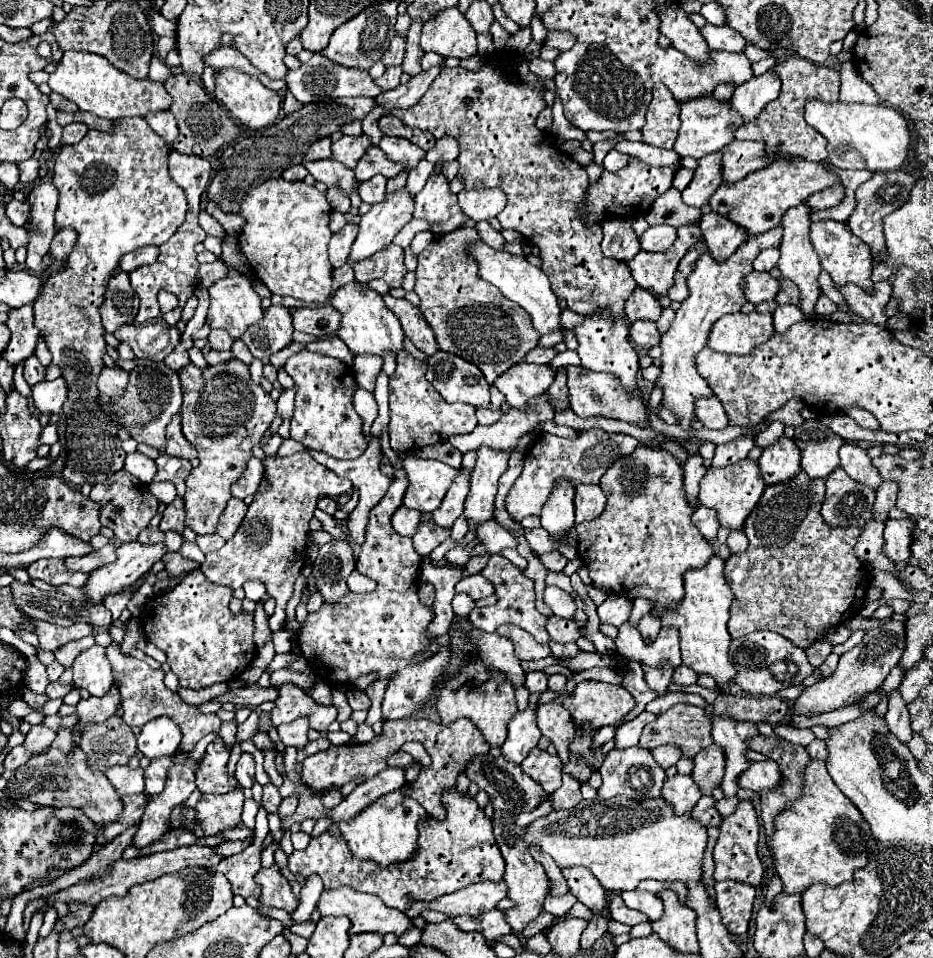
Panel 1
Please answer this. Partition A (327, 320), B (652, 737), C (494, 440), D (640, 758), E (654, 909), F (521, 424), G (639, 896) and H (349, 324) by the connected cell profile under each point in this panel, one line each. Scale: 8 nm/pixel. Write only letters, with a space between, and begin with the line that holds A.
A
B
C F
D
E G
H

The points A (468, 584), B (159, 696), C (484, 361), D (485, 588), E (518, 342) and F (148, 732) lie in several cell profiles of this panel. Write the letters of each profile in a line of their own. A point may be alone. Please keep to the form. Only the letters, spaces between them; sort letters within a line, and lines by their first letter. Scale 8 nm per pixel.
A D
B
C E
F

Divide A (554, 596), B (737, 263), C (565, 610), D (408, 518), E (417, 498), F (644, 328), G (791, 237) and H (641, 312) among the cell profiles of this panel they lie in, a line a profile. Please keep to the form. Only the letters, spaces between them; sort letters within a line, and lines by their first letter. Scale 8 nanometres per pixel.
A C
B
D
E
F
G
H

